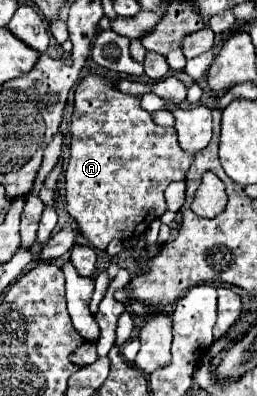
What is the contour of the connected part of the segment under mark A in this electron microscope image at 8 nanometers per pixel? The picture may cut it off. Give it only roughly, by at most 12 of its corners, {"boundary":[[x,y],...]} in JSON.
{"boundary":[[75,92],[67,212],[107,250],[163,216],[193,156],[137,96]]}

